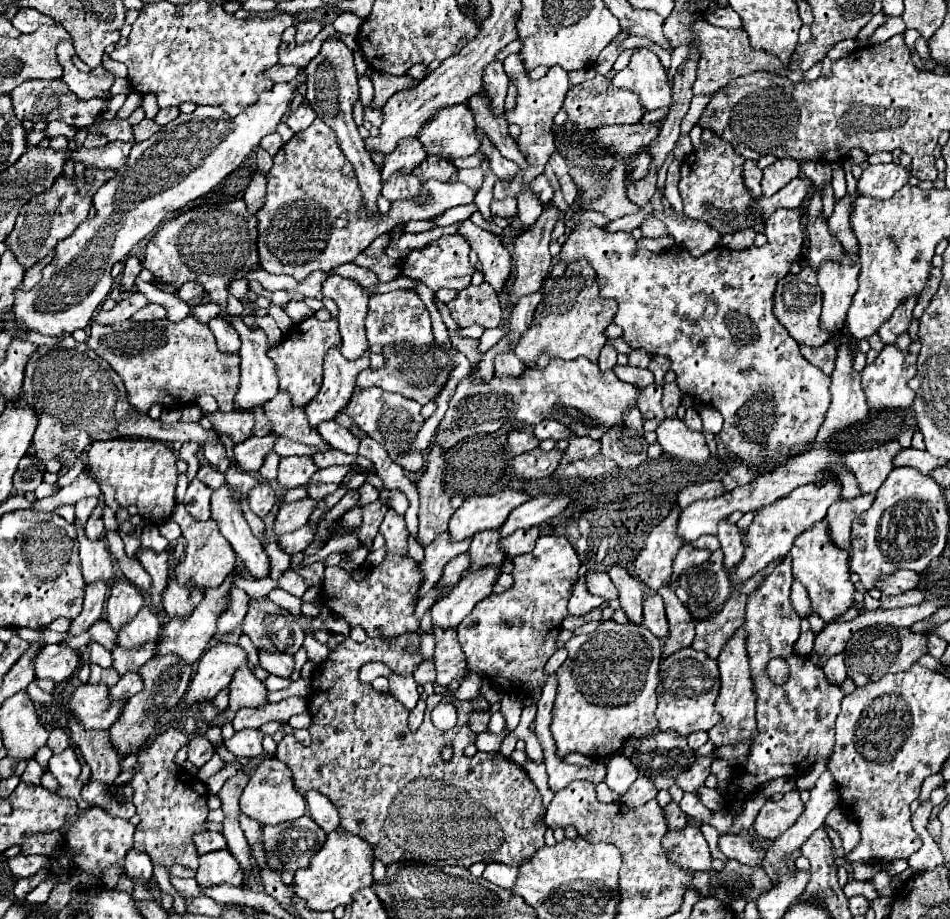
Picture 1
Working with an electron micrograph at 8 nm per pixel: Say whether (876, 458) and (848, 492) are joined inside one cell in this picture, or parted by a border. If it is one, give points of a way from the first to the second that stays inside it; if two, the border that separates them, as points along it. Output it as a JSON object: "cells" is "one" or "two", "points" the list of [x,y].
{"cells":"two","points":[[840,466],[843,466],[846,470],[848,470],[848,472],[851,472],[855,476],[856,482],[858,483],[858,488],[861,490],[861,493]]}

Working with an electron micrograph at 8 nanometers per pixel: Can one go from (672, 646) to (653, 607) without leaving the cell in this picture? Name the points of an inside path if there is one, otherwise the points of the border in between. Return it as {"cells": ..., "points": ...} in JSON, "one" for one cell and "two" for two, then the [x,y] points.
{"cells":"two","points":[[657,593],[659,594],[659,597],[662,597],[662,600],[664,601],[666,616],[669,624],[668,635],[666,636],[666,639],[663,639]]}

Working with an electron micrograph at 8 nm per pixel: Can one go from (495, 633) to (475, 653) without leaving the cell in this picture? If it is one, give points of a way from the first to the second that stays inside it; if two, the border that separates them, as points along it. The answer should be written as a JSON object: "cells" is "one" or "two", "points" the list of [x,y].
{"cells":"one","points":[[490,646]]}

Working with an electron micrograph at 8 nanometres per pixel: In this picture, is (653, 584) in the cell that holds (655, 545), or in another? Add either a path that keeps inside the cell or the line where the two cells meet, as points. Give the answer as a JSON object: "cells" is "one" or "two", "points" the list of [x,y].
{"cells":"one","points":[[655,578]]}

